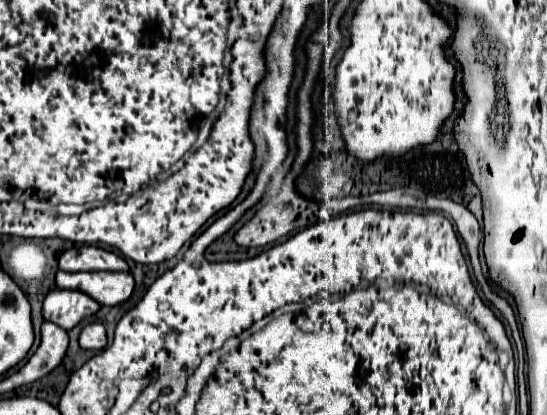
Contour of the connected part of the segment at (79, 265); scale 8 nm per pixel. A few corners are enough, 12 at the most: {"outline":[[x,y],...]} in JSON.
{"outline":[[75,246],[59,256],[63,272],[115,270],[127,262],[99,246]]}

